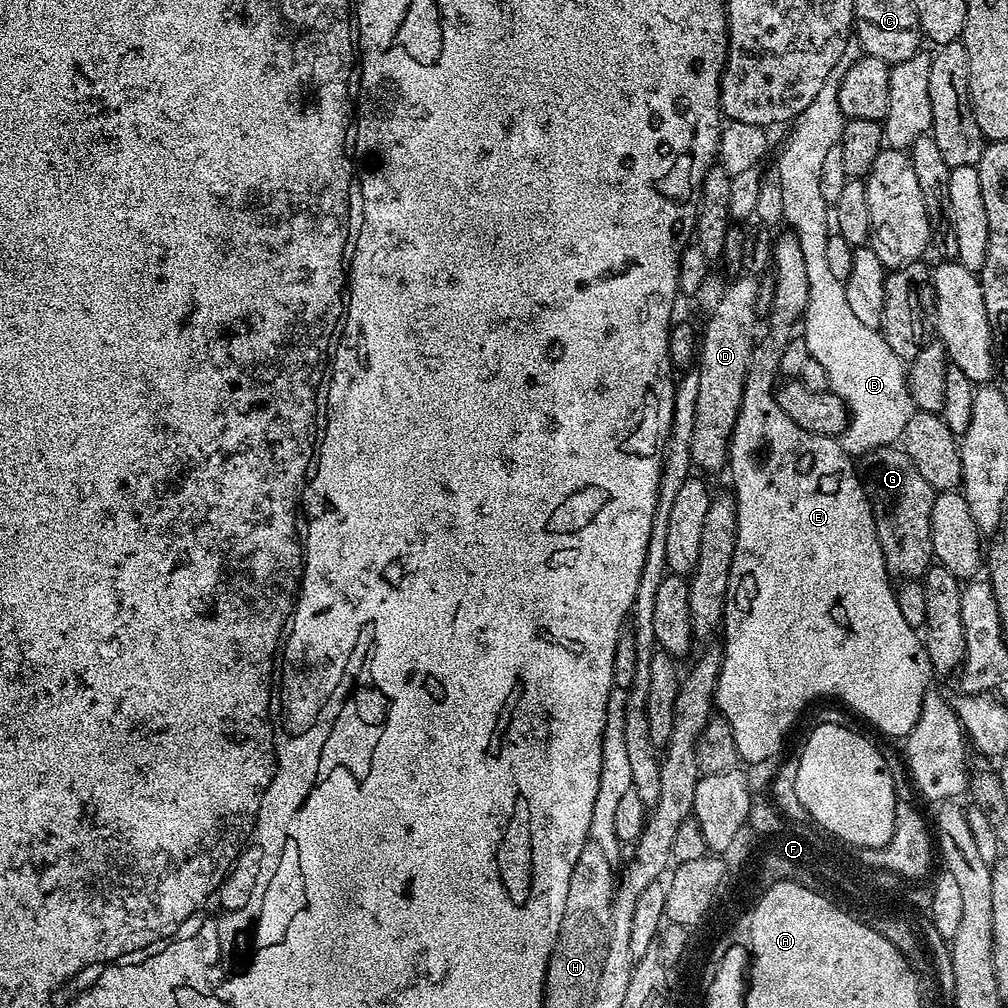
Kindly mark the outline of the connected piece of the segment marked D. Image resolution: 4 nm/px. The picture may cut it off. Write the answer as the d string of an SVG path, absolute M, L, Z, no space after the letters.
M751 274L733 279L728 292L721 294L704 324L704 336L702 332L698 344L698 400L694 402L694 438L690 442L693 465L701 473L716 472L728 462L728 444L742 406L746 370L750 370L752 327L756 324L756 295L760 292L760 283Z

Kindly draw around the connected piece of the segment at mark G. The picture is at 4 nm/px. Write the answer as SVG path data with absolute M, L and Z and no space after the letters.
M903 447L875 448L859 457L858 471L864 482L864 490L872 504L874 526L878 542L882 546L889 577L914 580L923 577L932 567L932 539L930 538L930 514L934 510L938 492L918 474L918 466L910 462Z

